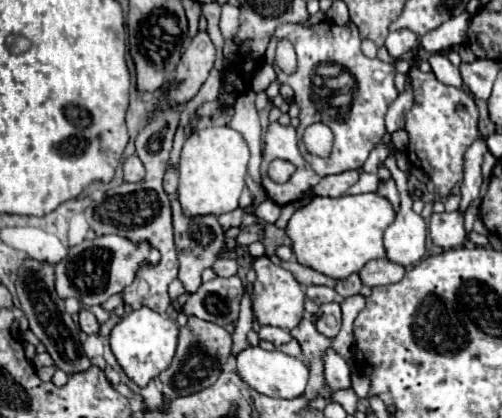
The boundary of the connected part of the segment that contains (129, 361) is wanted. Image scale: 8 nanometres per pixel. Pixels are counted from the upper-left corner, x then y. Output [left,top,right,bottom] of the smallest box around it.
[111,306,179,386]

